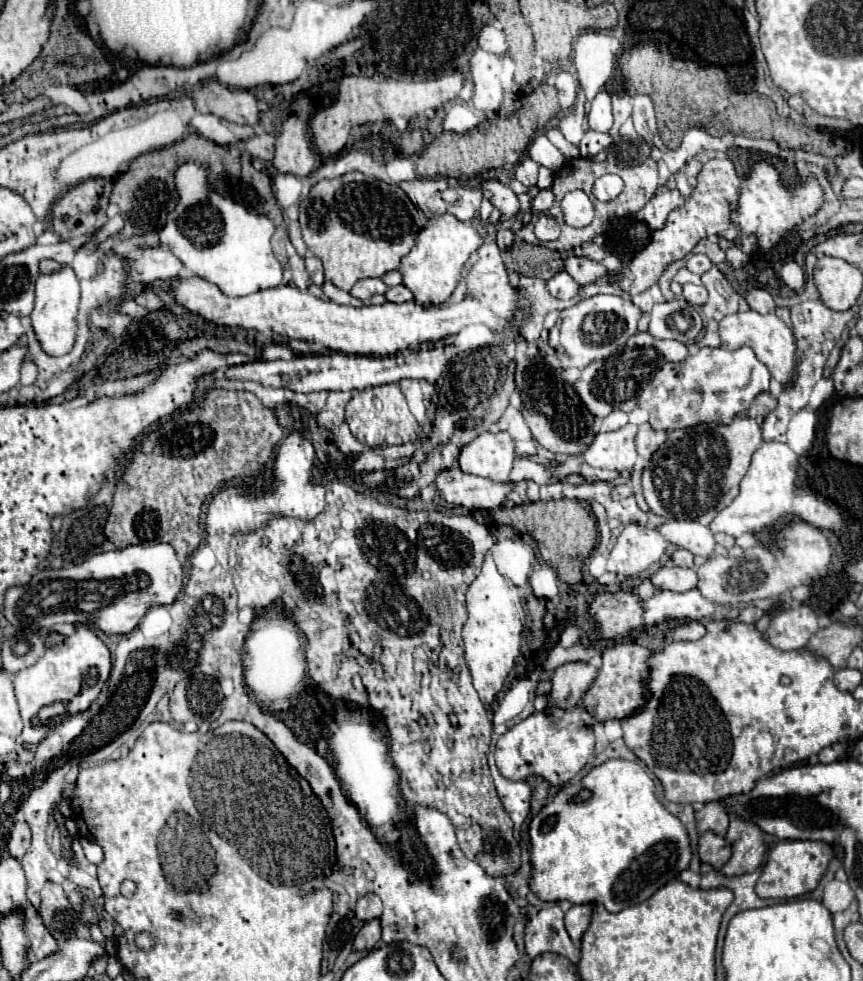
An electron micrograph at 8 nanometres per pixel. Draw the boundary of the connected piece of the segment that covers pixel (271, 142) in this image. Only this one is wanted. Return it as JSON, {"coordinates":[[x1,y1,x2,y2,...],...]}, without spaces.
{"coordinates":[[255,135,245,143,247,153,251,153,257,159,271,161,275,155,275,137,273,135]]}

